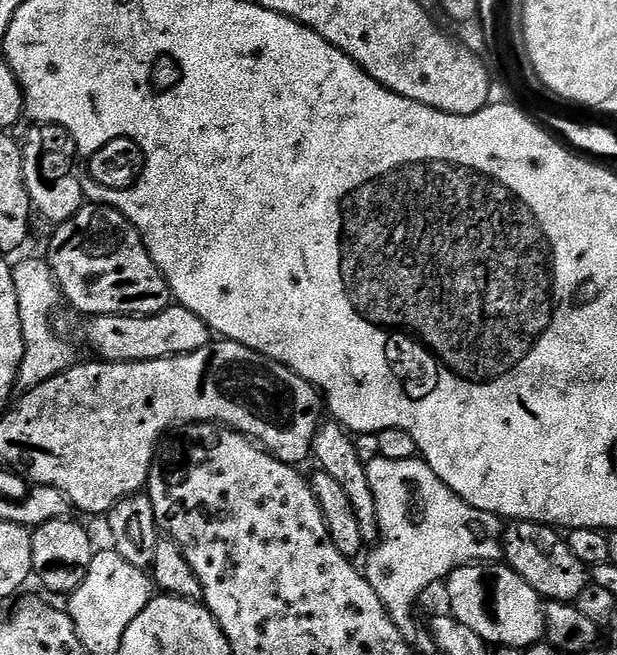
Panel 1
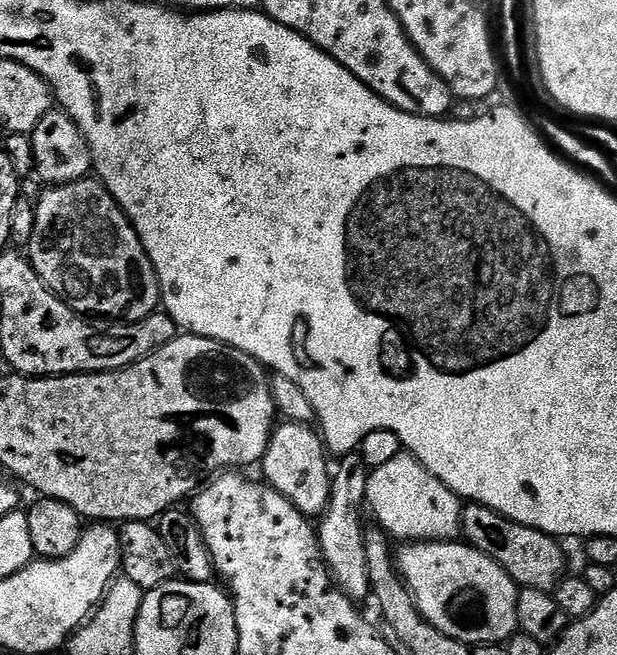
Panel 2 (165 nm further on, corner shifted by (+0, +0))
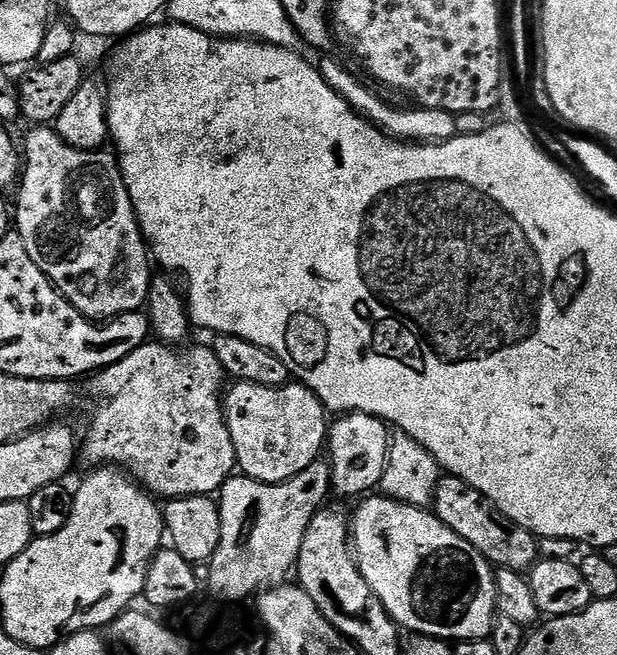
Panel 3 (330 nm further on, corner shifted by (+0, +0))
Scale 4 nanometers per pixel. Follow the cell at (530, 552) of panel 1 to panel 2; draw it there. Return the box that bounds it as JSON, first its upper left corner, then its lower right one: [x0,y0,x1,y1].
[462,503,569,593]

